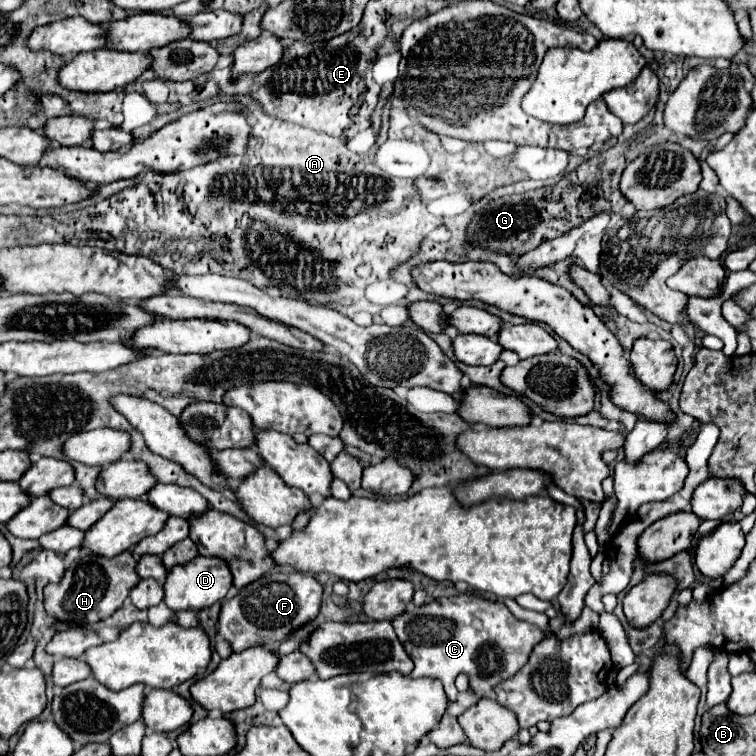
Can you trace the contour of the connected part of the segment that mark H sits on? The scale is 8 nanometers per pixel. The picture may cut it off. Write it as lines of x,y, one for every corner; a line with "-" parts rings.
82,552
58,584
48,584
44,588
44,610
60,622
80,626
96,624
112,616
124,604
136,582
140,582
140,578
136,574
136,560
130,552
122,552
114,558
90,556

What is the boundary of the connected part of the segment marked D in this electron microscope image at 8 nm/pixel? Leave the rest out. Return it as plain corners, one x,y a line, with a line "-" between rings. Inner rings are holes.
198,556
196,560
190,560
188,564
180,564
180,566
176,564
176,568
168,570
168,576
164,582
164,604
174,612
202,610
222,600
226,592
230,590
230,586
232,586
232,576
224,560

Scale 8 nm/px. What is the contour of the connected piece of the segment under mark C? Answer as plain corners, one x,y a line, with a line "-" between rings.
468,592
440,596
424,606
410,604
404,614
394,618
392,624
398,640
414,660
414,670
410,676
438,678
450,701
457,698
454,682
460,672
470,676
472,690
478,698
482,698
504,678
516,674
526,664
534,644
544,636
534,624
514,618
502,600
492,602

